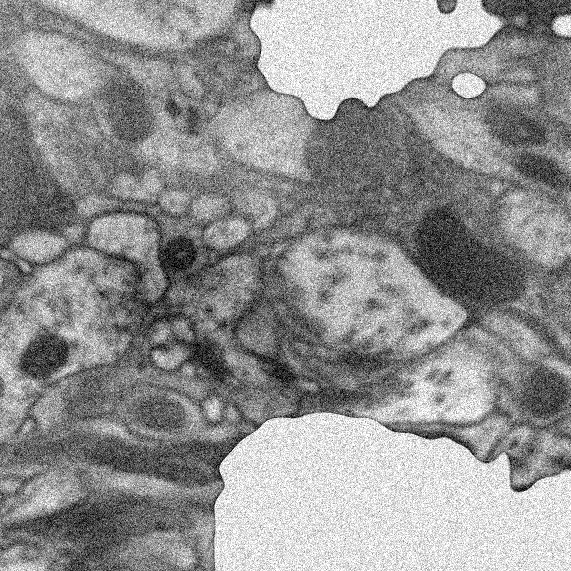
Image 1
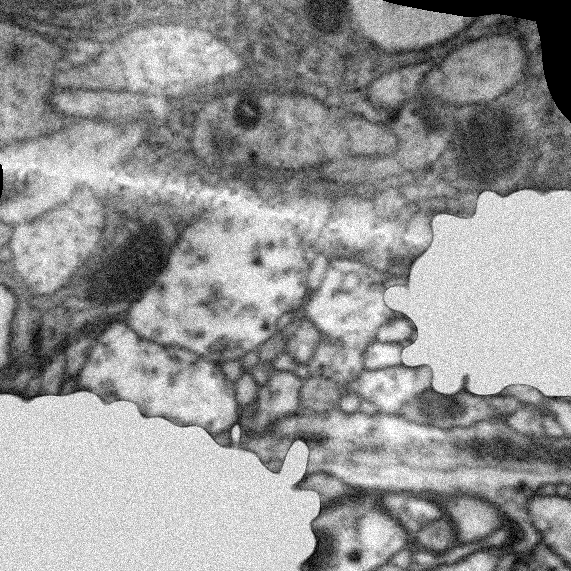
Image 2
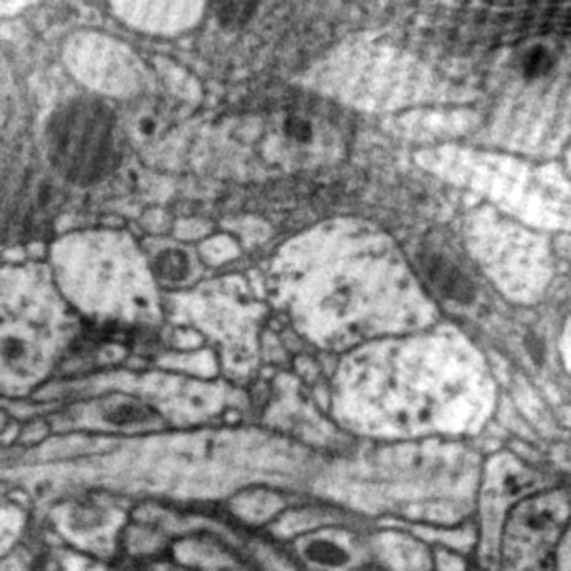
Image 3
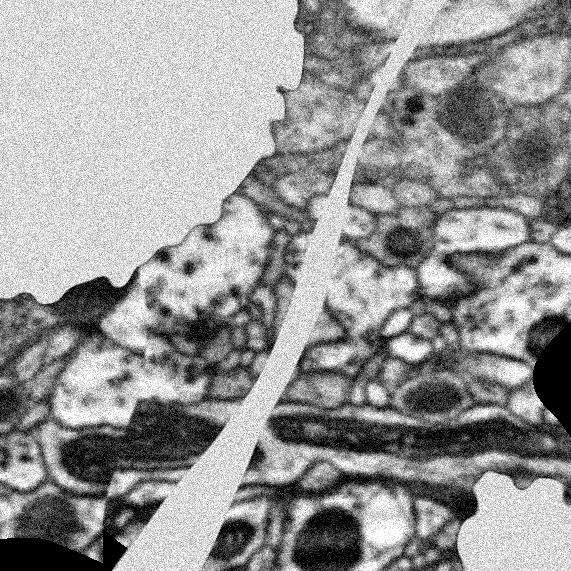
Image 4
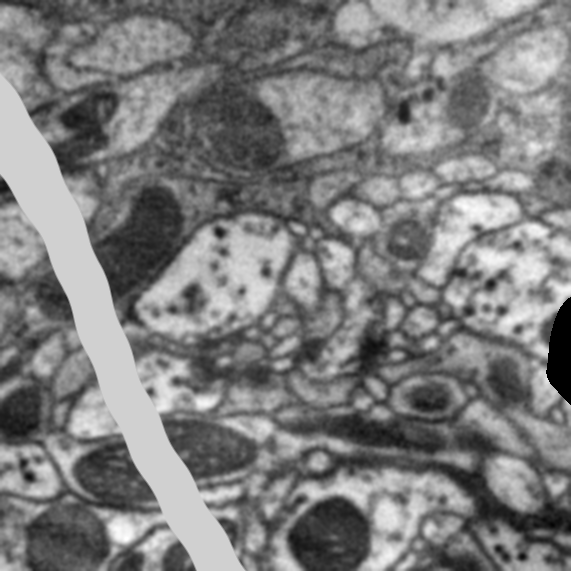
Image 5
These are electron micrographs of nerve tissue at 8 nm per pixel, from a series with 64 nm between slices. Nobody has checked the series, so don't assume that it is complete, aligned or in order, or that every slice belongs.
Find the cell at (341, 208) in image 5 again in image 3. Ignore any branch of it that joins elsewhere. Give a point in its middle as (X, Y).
(220, 249)

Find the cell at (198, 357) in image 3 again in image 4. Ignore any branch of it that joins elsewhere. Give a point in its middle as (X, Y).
(415, 351)

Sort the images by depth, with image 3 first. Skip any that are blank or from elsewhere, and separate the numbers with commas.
3, 2, 4, 1, 5

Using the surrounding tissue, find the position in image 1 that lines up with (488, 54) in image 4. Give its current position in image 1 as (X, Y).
(108, 52)

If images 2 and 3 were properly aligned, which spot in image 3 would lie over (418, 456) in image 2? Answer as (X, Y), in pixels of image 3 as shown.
(156, 467)

